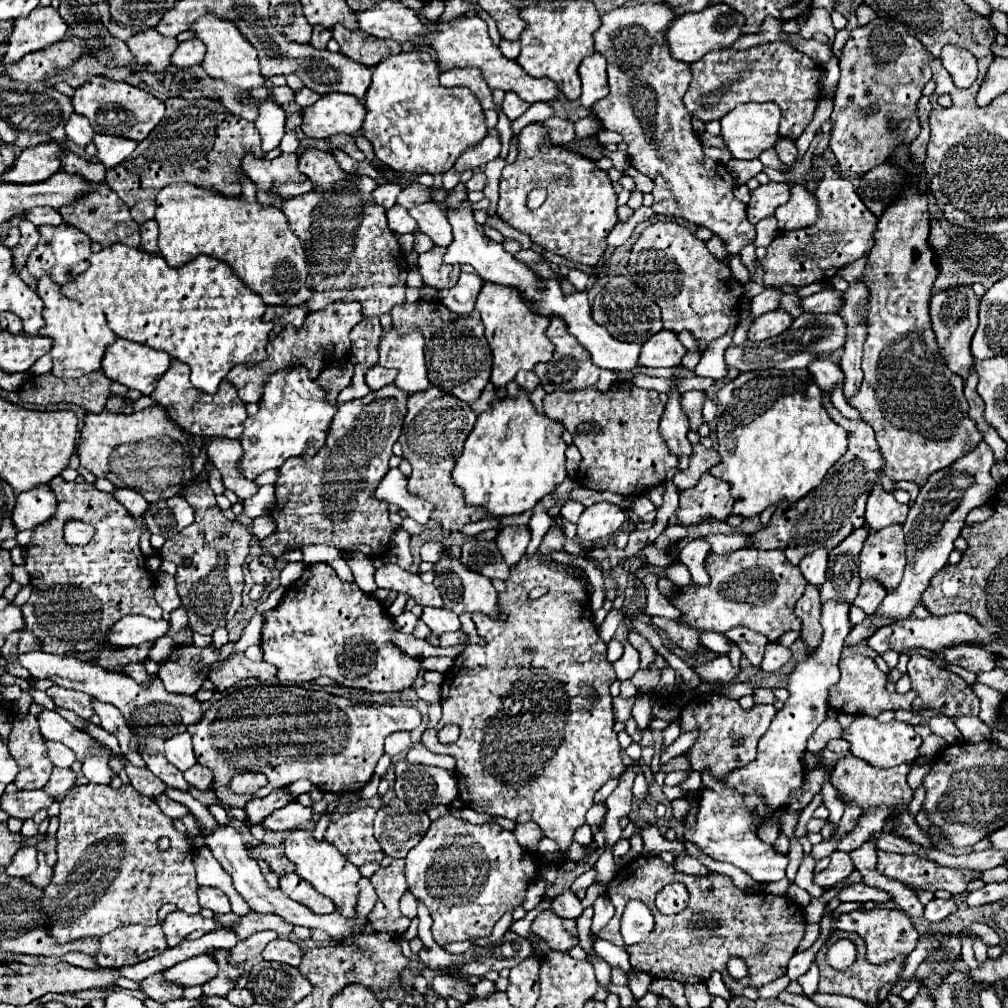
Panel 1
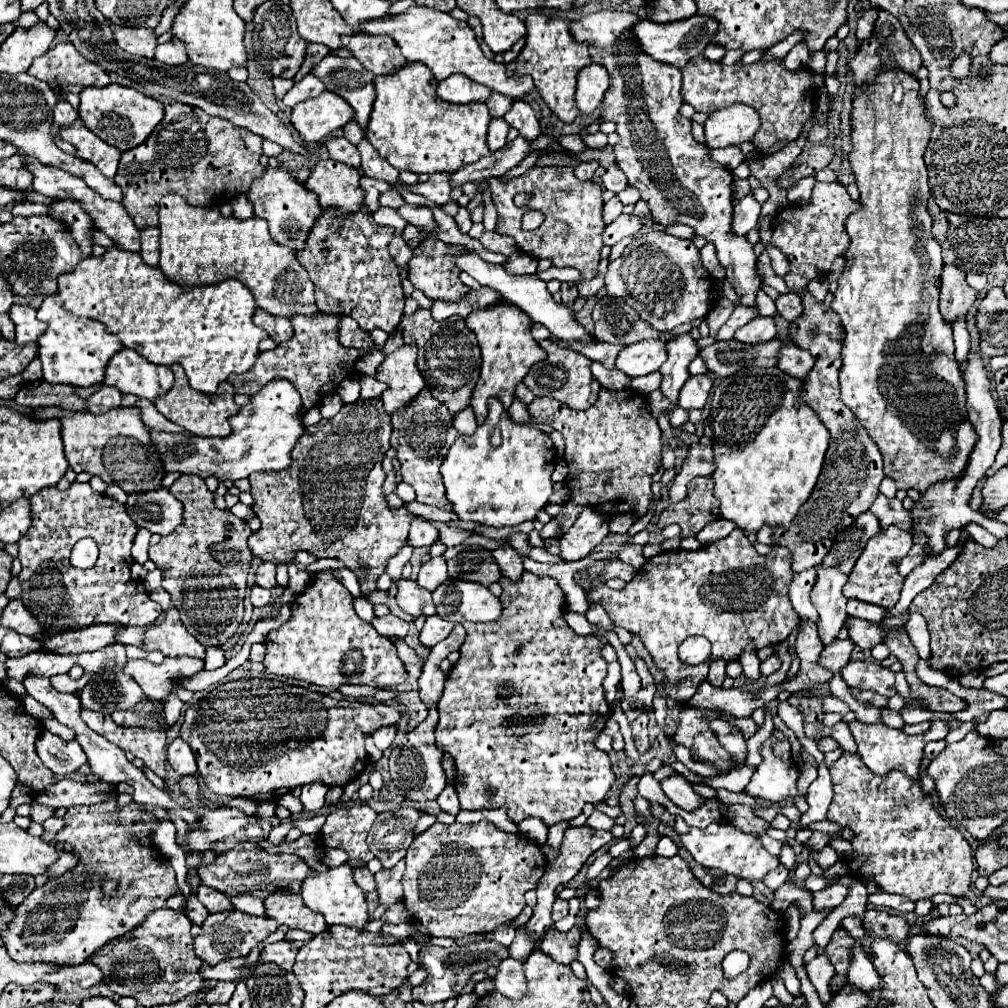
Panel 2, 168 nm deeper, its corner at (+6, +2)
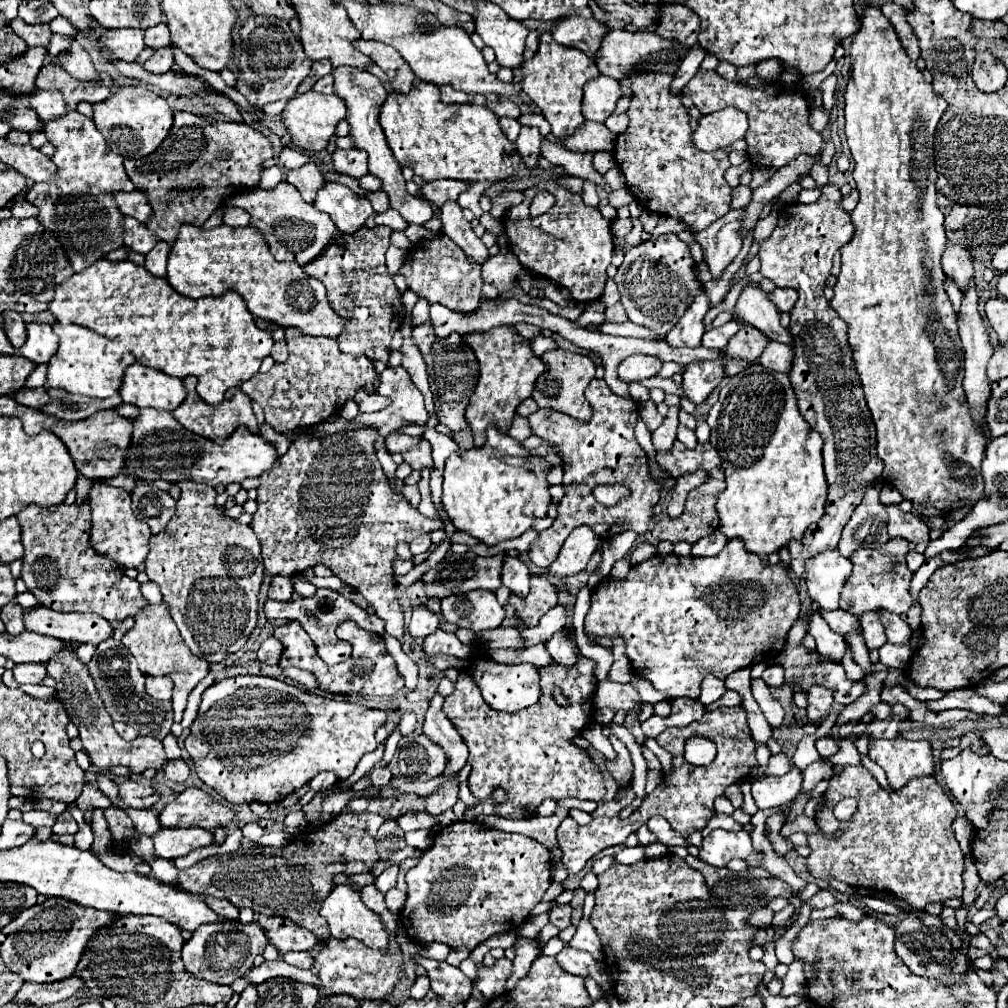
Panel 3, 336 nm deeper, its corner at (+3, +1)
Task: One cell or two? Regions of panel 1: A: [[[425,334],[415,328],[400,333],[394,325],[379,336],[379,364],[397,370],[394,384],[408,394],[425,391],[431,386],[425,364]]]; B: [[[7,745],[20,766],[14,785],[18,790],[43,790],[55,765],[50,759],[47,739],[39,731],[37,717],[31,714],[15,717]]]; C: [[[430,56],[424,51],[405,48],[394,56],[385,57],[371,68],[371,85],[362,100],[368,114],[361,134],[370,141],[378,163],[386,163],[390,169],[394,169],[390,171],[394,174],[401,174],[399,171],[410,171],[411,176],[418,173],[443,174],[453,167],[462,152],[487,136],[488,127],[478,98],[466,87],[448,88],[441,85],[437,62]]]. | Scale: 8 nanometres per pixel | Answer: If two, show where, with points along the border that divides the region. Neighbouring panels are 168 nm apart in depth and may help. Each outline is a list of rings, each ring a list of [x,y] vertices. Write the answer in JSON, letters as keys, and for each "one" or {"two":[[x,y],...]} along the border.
{"A":"one","B":"one","C":"one"}

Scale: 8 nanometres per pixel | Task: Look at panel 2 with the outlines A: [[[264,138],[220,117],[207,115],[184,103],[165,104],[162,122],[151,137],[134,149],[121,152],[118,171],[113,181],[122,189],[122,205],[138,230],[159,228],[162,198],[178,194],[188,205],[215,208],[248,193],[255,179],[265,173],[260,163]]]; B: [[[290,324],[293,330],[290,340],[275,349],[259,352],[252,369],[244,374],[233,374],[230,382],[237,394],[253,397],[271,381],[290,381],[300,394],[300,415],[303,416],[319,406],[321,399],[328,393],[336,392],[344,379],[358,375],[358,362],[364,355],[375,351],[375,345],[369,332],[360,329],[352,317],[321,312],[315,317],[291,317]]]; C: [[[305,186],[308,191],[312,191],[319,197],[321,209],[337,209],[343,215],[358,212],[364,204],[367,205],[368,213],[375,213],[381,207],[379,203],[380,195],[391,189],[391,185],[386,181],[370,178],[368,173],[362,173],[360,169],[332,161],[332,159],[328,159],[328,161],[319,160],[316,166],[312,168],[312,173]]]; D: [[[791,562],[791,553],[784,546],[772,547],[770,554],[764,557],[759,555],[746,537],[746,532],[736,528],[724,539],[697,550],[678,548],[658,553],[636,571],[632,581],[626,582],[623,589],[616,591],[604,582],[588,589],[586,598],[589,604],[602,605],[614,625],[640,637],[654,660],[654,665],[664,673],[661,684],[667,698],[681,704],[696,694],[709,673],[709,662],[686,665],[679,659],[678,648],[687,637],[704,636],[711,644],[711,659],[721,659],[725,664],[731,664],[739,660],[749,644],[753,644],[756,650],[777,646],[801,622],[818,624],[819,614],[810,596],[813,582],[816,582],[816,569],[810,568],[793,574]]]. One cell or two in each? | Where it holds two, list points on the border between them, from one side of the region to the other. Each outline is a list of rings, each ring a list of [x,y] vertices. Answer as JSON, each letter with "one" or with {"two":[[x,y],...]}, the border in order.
{"A":"one","B":{"two":[[341,316],[336,325],[336,339],[339,343],[346,347],[363,348],[369,352]]},"C":{"two":[[362,173],[359,185],[364,191],[363,201],[365,203]]},"D":{"two":[[793,574],[788,586],[788,596],[792,608],[801,621]]}}

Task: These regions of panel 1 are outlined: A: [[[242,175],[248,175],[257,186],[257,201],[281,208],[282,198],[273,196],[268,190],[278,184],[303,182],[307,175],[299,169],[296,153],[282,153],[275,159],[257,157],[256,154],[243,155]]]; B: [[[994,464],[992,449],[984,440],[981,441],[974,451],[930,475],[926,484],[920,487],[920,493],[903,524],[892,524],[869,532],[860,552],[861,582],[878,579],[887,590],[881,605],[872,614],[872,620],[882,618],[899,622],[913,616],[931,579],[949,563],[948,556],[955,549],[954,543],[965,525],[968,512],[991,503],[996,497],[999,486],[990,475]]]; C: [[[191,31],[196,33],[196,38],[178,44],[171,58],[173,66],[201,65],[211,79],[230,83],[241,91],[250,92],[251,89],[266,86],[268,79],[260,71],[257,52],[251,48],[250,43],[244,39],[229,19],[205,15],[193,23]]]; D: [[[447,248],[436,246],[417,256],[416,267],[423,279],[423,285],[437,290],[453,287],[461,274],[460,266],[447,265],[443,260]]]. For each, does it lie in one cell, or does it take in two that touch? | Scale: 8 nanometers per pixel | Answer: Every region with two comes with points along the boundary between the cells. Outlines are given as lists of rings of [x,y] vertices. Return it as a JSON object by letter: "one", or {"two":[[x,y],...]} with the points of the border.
{"A":"one","B":{"two":[[902,524],[905,565],[897,585],[887,591]]},"C":{"two":[[196,38],[205,46],[205,54],[201,64]]},"D":"one"}

